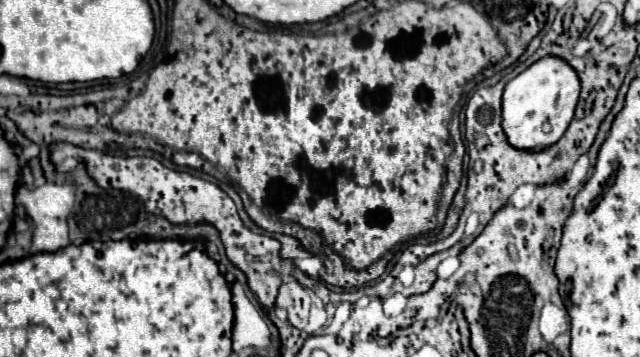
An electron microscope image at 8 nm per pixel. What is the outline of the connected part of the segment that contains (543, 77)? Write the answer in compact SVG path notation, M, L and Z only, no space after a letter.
M542 57L518 77L508 81L502 97L502 127L510 145L518 149L544 149L556 143L568 129L580 97L580 79L562 57Z

